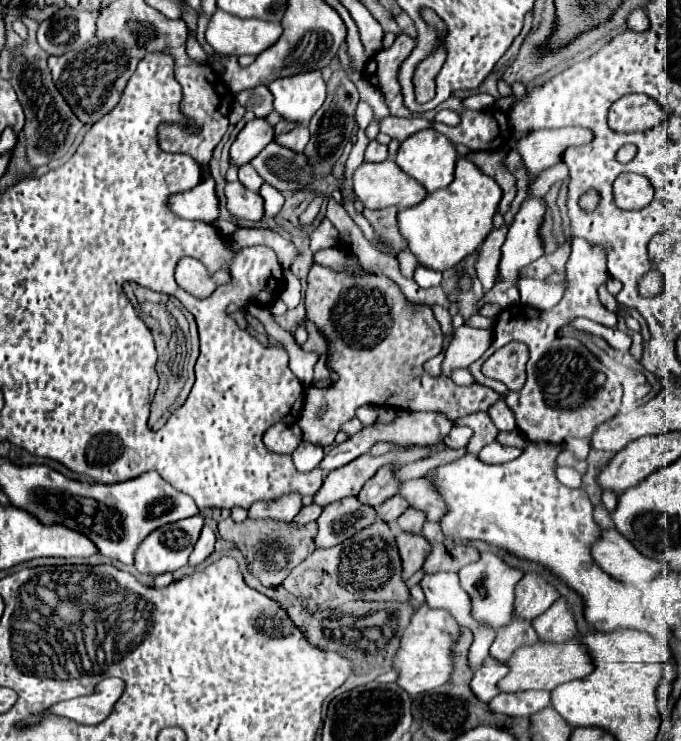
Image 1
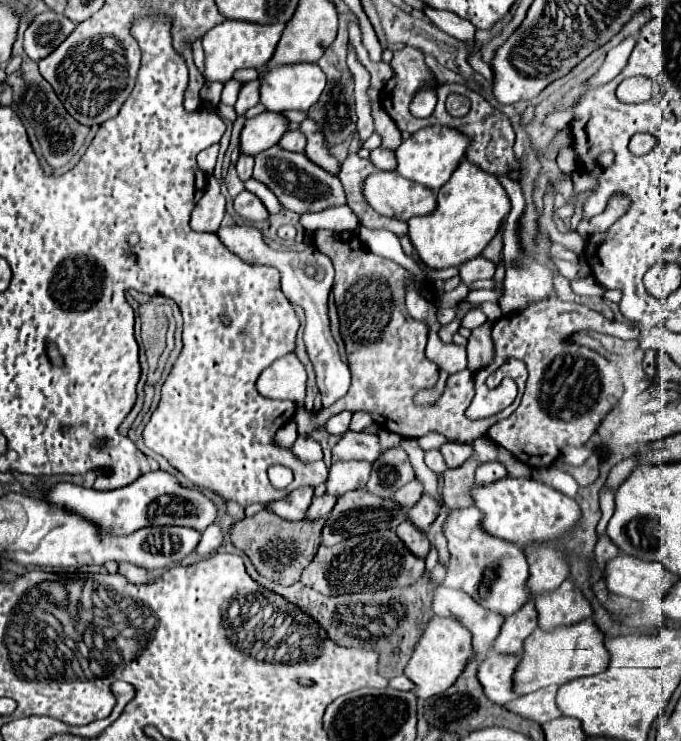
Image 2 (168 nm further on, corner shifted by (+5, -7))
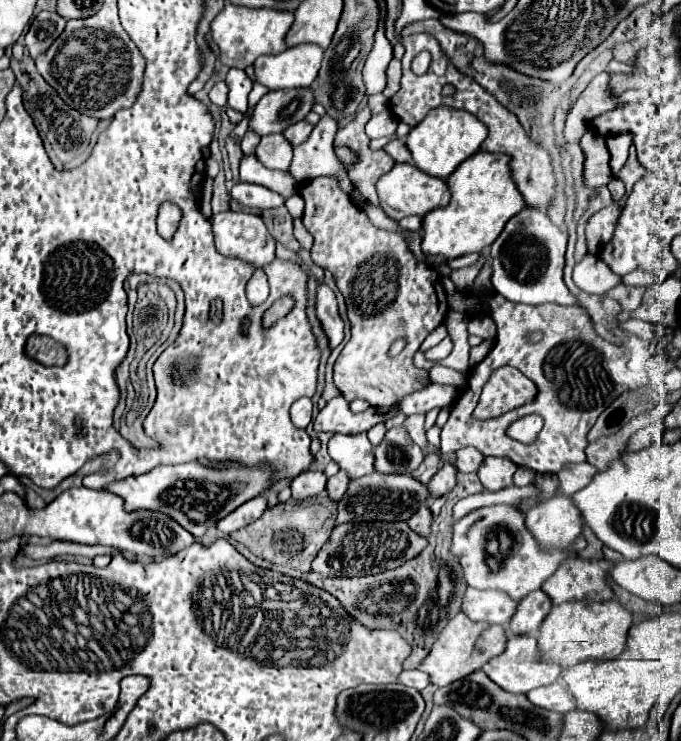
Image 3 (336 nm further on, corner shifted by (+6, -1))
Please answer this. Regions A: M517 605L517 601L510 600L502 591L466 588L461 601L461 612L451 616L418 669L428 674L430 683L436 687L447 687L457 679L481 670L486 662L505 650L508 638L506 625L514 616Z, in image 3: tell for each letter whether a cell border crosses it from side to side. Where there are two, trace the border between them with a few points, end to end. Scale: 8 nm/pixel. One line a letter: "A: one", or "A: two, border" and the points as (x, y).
A: two, border (461, 612), (474, 621), (485, 621), (505, 626)

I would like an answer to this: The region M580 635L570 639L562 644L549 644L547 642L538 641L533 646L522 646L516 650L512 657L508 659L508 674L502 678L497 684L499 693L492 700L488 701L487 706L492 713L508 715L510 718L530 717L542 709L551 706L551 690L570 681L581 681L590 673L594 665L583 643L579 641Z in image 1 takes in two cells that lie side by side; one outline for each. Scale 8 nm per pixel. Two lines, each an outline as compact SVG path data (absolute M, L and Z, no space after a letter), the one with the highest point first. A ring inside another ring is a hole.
M580 635L570 639L562 644L549 644L547 642L538 641L533 646L522 646L521 649L516 650L512 657L508 659L507 666L509 668L508 674L502 678L497 684L499 693L514 693L526 692L530 690L545 690L551 692L560 684L570 681L581 681L590 673L594 665L583 643L579 641Z
M530 690L526 692L498 693L487 706L492 713L508 715L510 718L530 717L551 706L551 692Z

